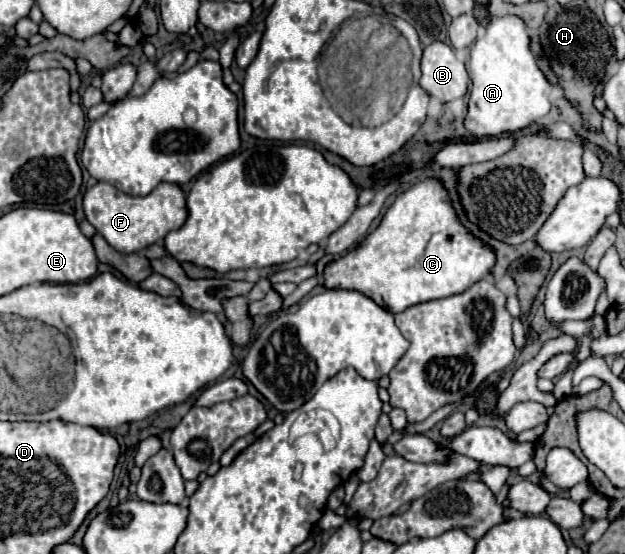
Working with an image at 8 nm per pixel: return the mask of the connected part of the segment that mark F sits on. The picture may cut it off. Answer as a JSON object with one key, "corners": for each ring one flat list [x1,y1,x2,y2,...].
{"corners":[[97,182,83,196,83,210,97,232,119,252,139,252,165,238,167,232,183,226,187,218,185,194,177,184,161,182,147,196,129,196,109,182]]}

